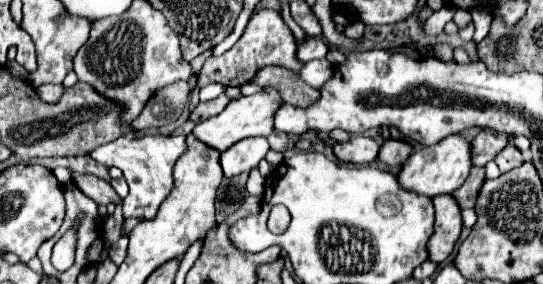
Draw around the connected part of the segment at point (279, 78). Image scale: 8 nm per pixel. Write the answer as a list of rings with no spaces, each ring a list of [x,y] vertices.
[[[279,66],[263,68],[261,72],[257,72],[253,82],[263,86],[263,88],[277,90],[281,94],[281,100],[285,104],[291,104],[291,106],[305,108],[305,106],[315,104],[319,100],[319,90],[307,86],[299,78],[299,74],[285,70],[285,68],[279,68]]]

